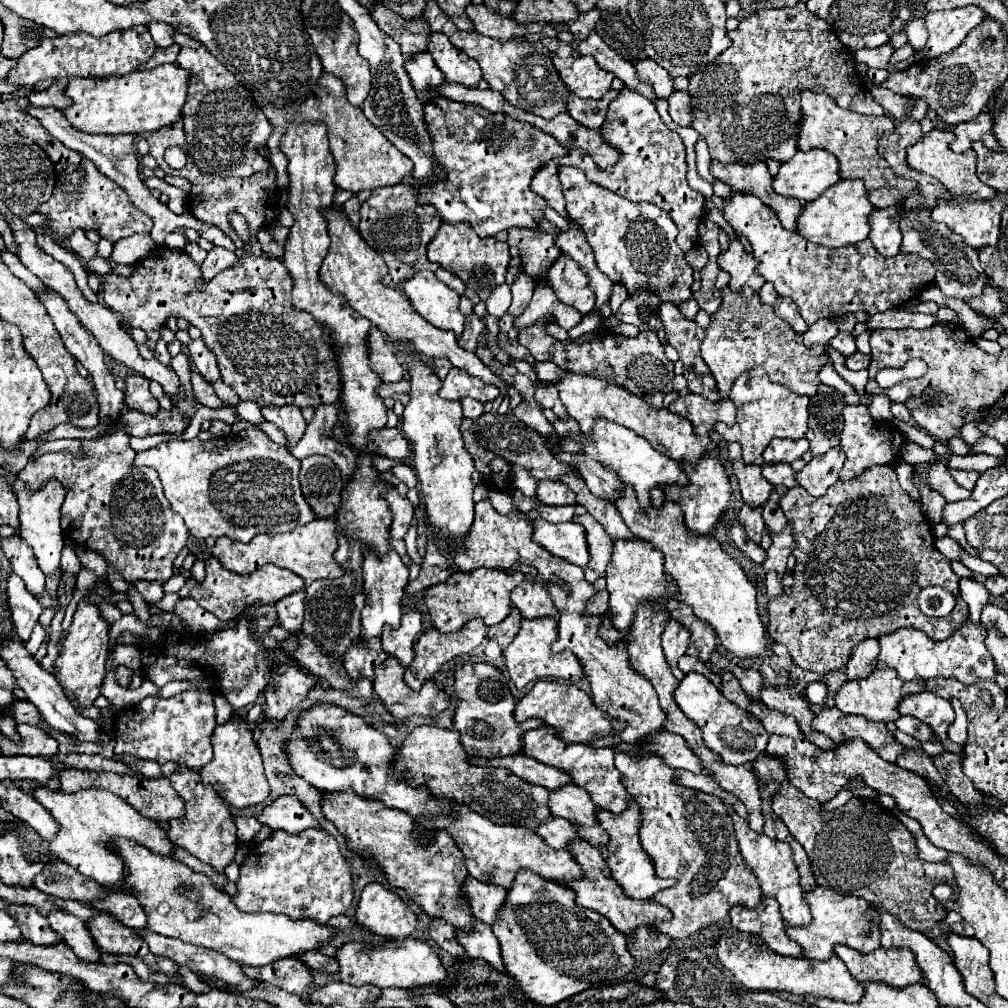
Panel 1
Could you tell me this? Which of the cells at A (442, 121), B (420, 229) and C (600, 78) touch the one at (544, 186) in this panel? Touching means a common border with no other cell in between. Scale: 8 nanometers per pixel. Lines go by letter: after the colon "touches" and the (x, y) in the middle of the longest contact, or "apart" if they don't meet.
A: touches (532, 178)
B: apart
C: apart

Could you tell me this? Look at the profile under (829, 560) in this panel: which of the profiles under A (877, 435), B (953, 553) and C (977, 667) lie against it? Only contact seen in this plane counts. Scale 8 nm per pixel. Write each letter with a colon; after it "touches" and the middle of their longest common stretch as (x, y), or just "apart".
A: touches (862, 472)
B: touches (939, 551)
C: touches (924, 631)

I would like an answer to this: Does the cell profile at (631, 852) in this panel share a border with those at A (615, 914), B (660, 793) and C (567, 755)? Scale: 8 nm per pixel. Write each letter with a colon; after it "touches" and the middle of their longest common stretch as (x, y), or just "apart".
A: touches (616, 881)
B: touches (649, 855)
C: touches (623, 809)

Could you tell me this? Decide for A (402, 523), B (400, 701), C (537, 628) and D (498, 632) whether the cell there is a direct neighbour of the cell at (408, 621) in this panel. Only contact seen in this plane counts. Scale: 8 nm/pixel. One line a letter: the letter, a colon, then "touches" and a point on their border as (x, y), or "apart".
A: apart
B: touches (398, 660)
C: apart
D: apart

